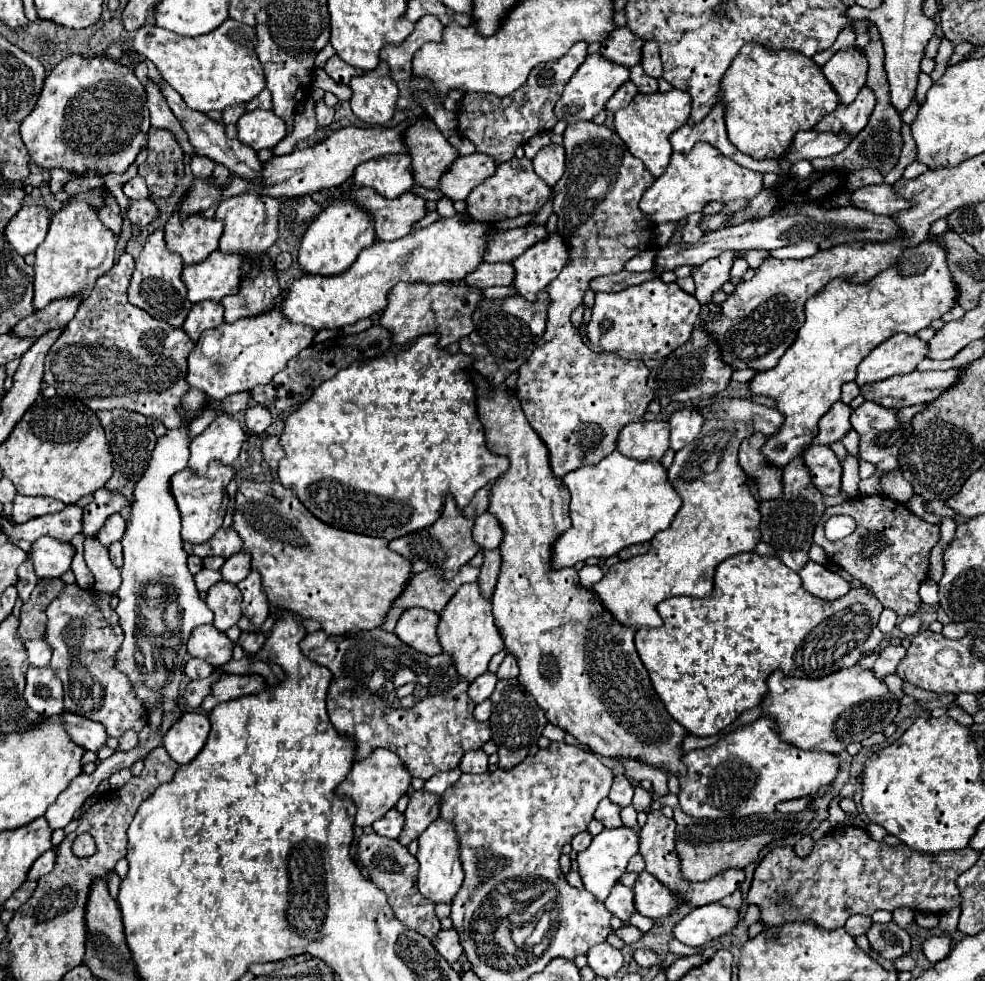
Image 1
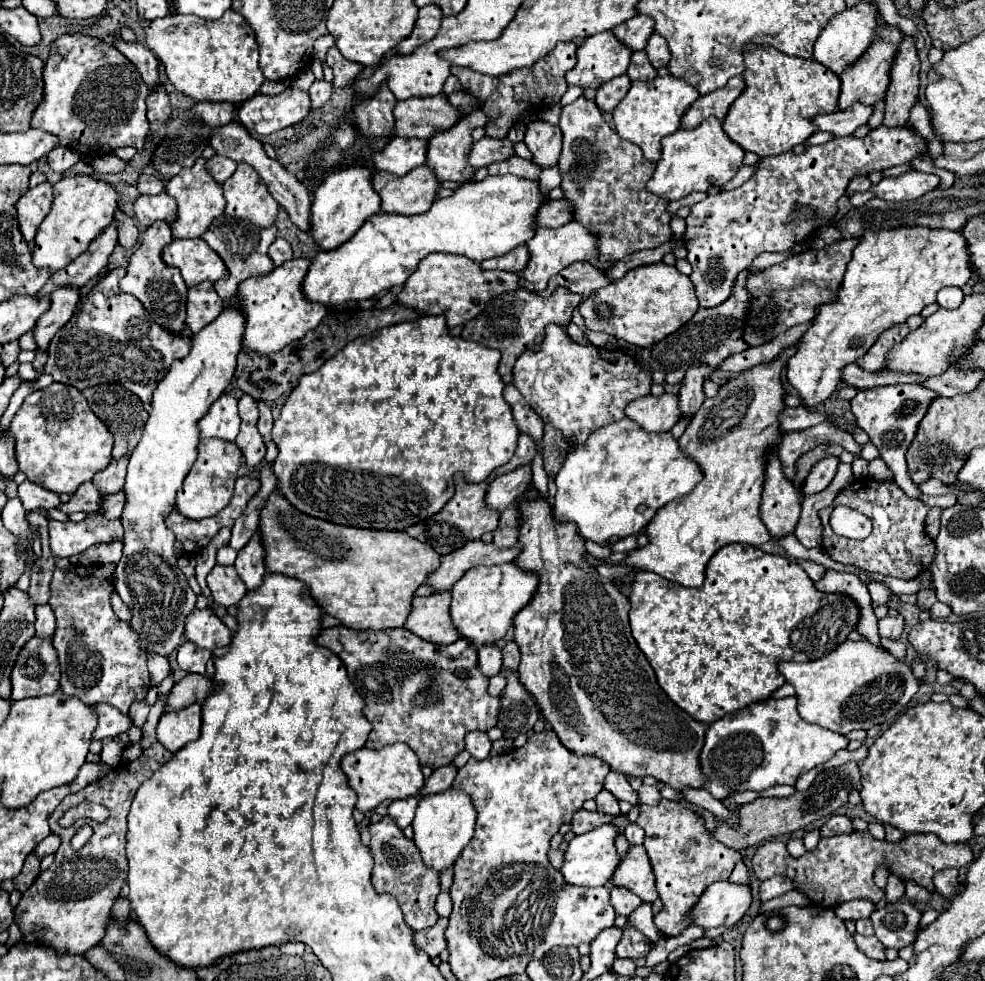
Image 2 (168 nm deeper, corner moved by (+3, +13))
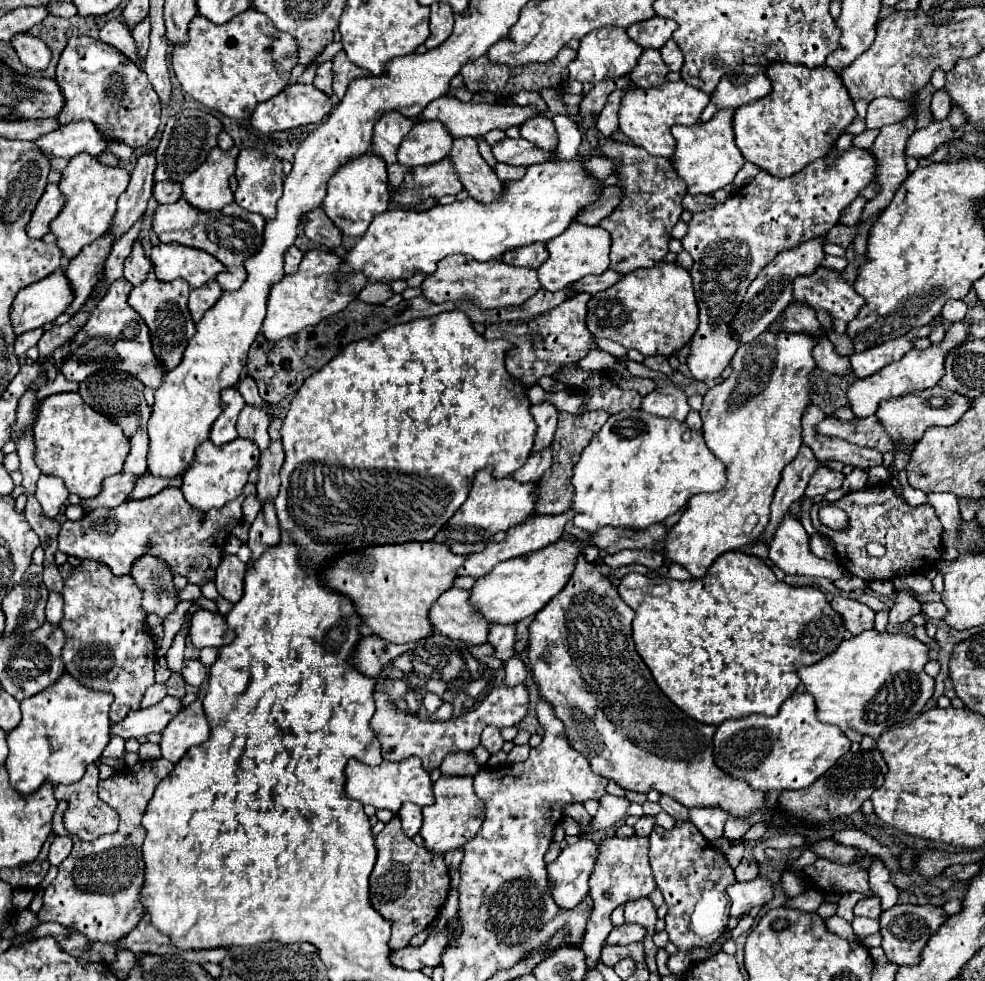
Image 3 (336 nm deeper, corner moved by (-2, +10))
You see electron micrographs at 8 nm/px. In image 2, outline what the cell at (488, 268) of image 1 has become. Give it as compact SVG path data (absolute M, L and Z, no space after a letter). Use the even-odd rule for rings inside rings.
M518 246L518 248L510 250L508 254L504 254L500 258L494 258L492 262L494 262L492 266L498 268L498 270L508 270L508 272L520 274L528 264L528 248L526 246Z

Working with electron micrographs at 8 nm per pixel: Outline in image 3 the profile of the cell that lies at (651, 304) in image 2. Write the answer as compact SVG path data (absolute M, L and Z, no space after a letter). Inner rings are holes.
M661 261L659 265L655 265L651 269L637 269L629 275L625 275L613 287L591 297L587 303L587 329L595 337L607 337L611 341L621 343L627 349L633 347L633 349L641 351L643 355L665 355L665 357L669 357L675 349L681 349L685 343L691 341L691 337L699 325L697 315L699 313L697 313L691 275L675 263Z

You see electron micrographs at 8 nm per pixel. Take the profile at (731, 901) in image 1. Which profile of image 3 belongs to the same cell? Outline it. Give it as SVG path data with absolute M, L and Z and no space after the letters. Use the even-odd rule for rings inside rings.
M739 863L735 867L735 877L737 881L753 881L759 875L757 863Z

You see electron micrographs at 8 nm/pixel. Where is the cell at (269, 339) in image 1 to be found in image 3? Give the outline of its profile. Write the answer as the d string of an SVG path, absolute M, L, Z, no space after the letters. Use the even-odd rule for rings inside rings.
M325 249L307 251L299 265L299 271L293 275L285 275L279 283L271 287L267 301L267 317L263 321L265 339L279 341L303 331L305 327L319 325L329 315L343 311L365 285L367 279L361 273L353 273L349 267L345 267L337 255ZM337 271L343 273L343 281L335 279Z

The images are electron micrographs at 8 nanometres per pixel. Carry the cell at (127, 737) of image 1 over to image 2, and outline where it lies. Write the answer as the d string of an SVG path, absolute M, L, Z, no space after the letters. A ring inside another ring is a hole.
M136 700L136 704L132 704L132 708L130 708L130 718L134 720L134 726L144 726L144 722L146 722L146 718L148 718L148 712L150 712L150 706L148 706L148 702L146 700Z

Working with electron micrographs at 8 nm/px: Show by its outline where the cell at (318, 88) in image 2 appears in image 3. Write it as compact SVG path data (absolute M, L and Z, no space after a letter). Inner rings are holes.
M323 63L323 65L319 65L317 67L317 77L315 77L315 81L313 81L313 85L319 89L319 91L323 91L325 95L333 95L333 87L331 87L331 83L333 83L333 71L331 71L331 63Z

